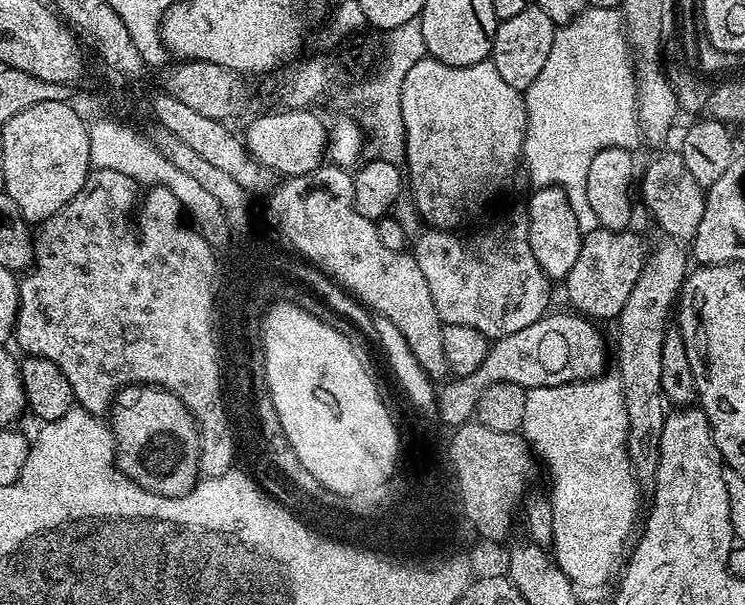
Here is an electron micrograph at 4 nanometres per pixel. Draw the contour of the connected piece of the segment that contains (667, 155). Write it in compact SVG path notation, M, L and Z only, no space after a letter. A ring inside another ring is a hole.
M679 151L664 152L652 165L648 168L648 173L643 173L642 184L644 180L644 204L652 211L652 216L656 219L656 224L661 228L665 237L671 238L677 242L691 241L698 230L698 222L702 222L702 214L704 213L704 201L706 199L705 189L694 178L694 174L690 174L690 170L686 170L686 162Z

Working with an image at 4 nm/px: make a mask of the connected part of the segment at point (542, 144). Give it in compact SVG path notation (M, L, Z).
M585 7L568 24L557 27L546 66L542 66L538 78L523 89L523 94L528 115L523 159L526 168L528 164L528 176L533 185L544 188L548 184L558 184L572 194L586 190L586 174L590 174L594 154L603 148L632 150L642 140L640 119L636 113L636 74L624 30L623 11L620 8Z

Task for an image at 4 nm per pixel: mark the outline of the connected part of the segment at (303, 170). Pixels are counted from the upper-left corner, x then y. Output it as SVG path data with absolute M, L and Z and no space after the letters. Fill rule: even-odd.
M289 108L260 116L248 124L242 139L248 152L261 164L275 169L281 177L310 174L325 163L329 125L315 116L312 108Z

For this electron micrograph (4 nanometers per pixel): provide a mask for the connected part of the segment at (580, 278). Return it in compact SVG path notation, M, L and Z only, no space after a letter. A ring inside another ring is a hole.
M596 226L584 233L582 250L578 250L574 267L562 282L562 288L573 304L571 307L577 313L597 321L619 317L622 306L626 306L626 298L630 298L630 290L634 290L634 282L638 282L638 274L642 274L650 251L643 238L632 231L615 232Z

